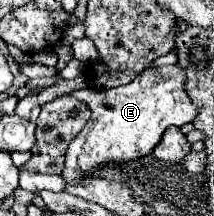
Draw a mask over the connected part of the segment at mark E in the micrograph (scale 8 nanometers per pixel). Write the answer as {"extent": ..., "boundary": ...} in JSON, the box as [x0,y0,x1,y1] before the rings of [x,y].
{"extent":[60,64,198,184],"boundary":[[[176,64],[150,68],[126,86],[106,92],[90,92],[90,88],[82,88],[74,90],[72,96],[84,100],[90,106],[92,116],[88,126],[80,130],[66,150],[64,170],[60,174],[66,184],[80,184],[98,168],[148,156],[162,140],[168,126],[184,126],[198,116],[198,110],[186,96],[186,76],[182,76],[182,70]]]}

